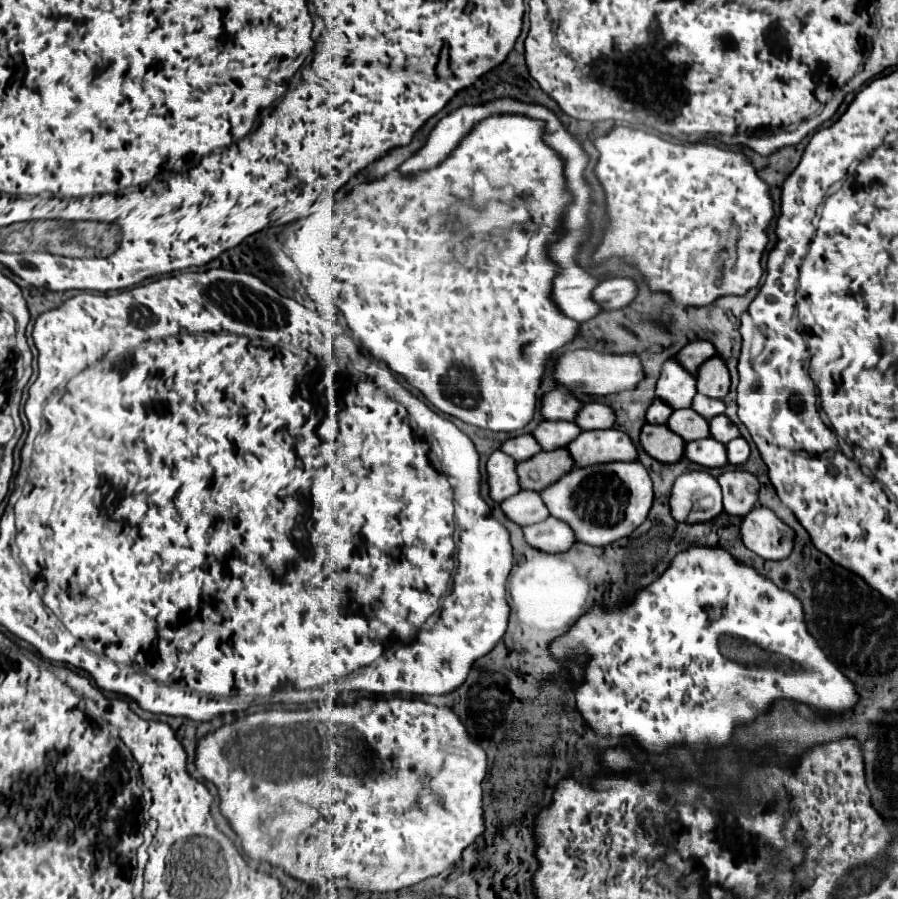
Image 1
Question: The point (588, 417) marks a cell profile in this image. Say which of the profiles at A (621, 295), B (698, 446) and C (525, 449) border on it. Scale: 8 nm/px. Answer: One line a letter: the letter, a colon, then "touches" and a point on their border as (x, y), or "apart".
A: apart
B: apart
C: apart

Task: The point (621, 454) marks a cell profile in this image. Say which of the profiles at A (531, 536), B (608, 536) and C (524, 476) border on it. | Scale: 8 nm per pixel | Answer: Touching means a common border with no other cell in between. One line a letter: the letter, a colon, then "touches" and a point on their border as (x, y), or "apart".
A: apart
B: touches (605, 462)
C: touches (570, 455)

